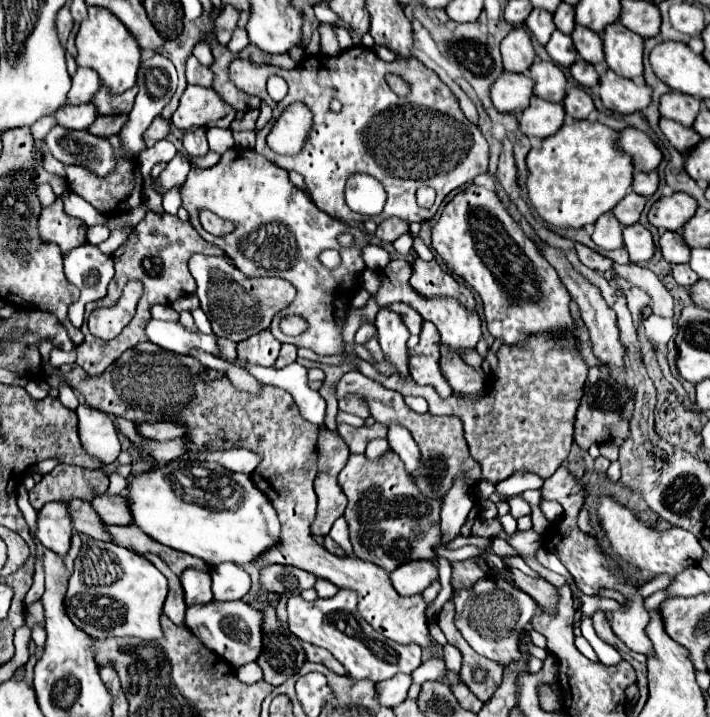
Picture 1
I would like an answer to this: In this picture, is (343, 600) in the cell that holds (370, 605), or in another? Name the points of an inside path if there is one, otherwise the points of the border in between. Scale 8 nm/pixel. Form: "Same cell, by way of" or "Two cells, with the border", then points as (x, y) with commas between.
Two cells, with the border (340, 589), (349, 589), (356, 593), (357, 610), (360, 611), (360, 615), (371, 626), (376, 627), (383, 636), (399, 644), (418, 644), (422, 649)

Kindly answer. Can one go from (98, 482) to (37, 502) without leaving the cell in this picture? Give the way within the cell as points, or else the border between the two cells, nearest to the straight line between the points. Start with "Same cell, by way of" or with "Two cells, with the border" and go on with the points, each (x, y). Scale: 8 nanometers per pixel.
Same cell, by way of (42, 500)

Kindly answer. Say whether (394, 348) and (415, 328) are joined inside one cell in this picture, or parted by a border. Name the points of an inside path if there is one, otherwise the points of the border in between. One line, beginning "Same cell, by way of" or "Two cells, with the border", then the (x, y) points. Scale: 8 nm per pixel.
Two cells, with the border (388, 306), (403, 317), (410, 335)

